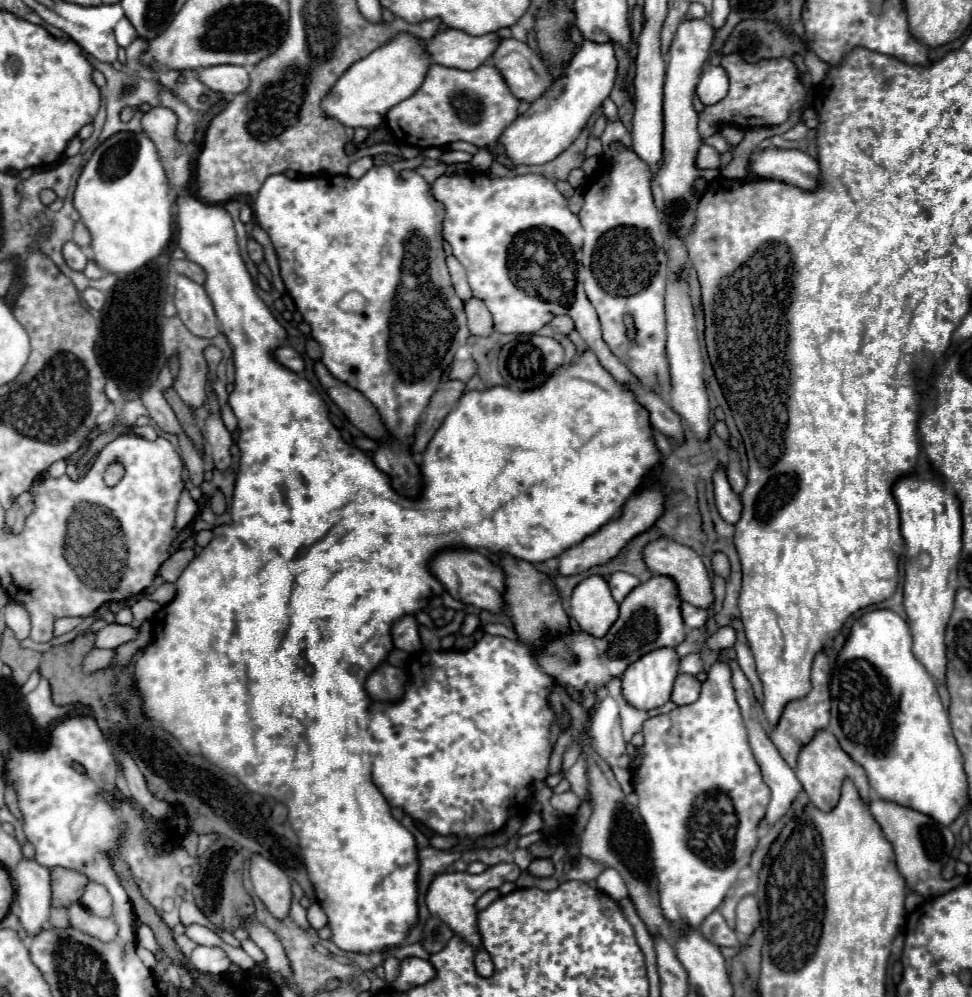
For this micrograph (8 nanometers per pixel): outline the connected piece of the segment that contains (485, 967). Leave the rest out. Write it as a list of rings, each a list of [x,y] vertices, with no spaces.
[[[476,952],[476,972],[480,976],[492,976],[494,966],[492,966],[492,960],[486,952]]]

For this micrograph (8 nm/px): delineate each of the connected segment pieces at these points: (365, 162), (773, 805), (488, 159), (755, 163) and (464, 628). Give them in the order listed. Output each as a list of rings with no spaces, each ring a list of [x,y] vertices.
[[[370,156],[360,158],[360,160],[356,160],[356,162],[350,164],[350,168],[348,168],[348,176],[350,176],[350,178],[362,178],[372,166],[374,166],[374,162],[372,162]]]
[[[728,658],[726,660],[730,670],[732,670],[732,686],[734,686],[734,692],[736,692],[736,700],[738,700],[738,706],[742,710],[742,718],[744,718],[744,724],[746,724],[746,730],[748,730],[748,738],[750,738],[750,748],[760,764],[760,770],[762,770],[762,776],[764,776],[764,782],[770,786],[772,790],[772,800],[768,804],[768,810],[766,810],[766,822],[768,824],[774,824],[778,822],[786,810],[790,808],[790,804],[794,802],[794,798],[798,796],[798,792],[802,790],[794,770],[784,762],[784,758],[780,756],[780,752],[776,750],[776,746],[770,742],[768,734],[766,734],[766,728],[764,728],[764,720],[760,718],[760,708],[758,708],[758,702],[754,698],[754,692],[752,692],[752,686],[748,682],[748,678],[744,676],[744,672],[740,670],[738,662],[734,658]]]
[[[482,148],[482,150],[478,150],[478,154],[474,154],[472,166],[474,166],[474,170],[478,170],[478,172],[488,172],[488,166],[492,164],[492,160],[494,160],[494,154],[488,152],[486,148]]]
[[[766,148],[764,152],[752,156],[750,172],[758,178],[786,182],[808,192],[816,190],[822,182],[820,164],[800,150]]]
[[[468,614],[461,626],[459,633],[464,636],[468,636],[468,634],[473,634],[480,624],[479,616],[475,614]]]

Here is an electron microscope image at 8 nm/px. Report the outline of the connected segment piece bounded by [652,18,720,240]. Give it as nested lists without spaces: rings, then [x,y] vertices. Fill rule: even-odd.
[[[684,18],[670,44],[668,52],[668,66],[664,78],[664,158],[660,170],[652,178],[652,194],[654,202],[662,214],[662,220],[670,234],[680,240],[692,232],[696,224],[696,206],[698,196],[694,192],[698,178],[716,178],[718,170],[700,170],[696,166],[696,150],[702,144],[698,134],[698,114],[694,110],[694,90],[700,80],[702,68],[708,60],[710,46],[714,40],[714,28],[708,20],[698,18]]]

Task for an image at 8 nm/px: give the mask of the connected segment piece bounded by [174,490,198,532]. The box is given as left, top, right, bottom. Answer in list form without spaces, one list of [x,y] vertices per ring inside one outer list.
[[[184,490],[182,498],[178,502],[178,514],[176,514],[176,526],[174,526],[176,532],[184,530],[196,518],[196,514],[198,514],[198,504],[190,498],[188,490]]]

